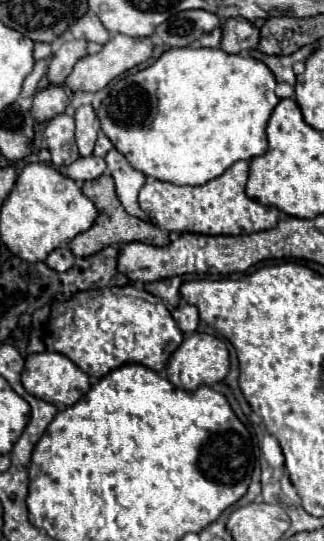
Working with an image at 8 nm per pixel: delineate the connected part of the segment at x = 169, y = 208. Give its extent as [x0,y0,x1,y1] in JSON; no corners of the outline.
[138,161,280,235]

